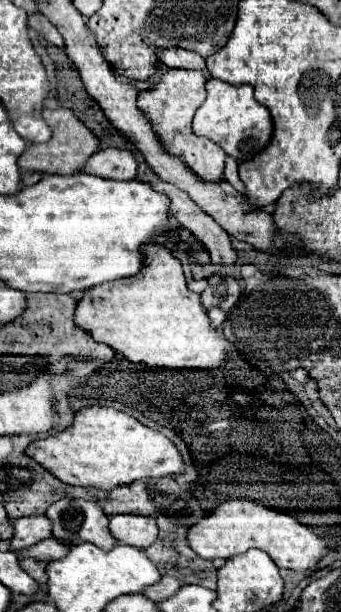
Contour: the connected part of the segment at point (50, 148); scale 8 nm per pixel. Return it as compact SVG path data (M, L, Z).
M60 106L56 110L46 108L42 118L52 130L52 138L46 144L30 144L18 158L18 166L22 170L36 170L42 174L76 174L82 170L86 160L98 150L96 136L74 116L72 110Z

